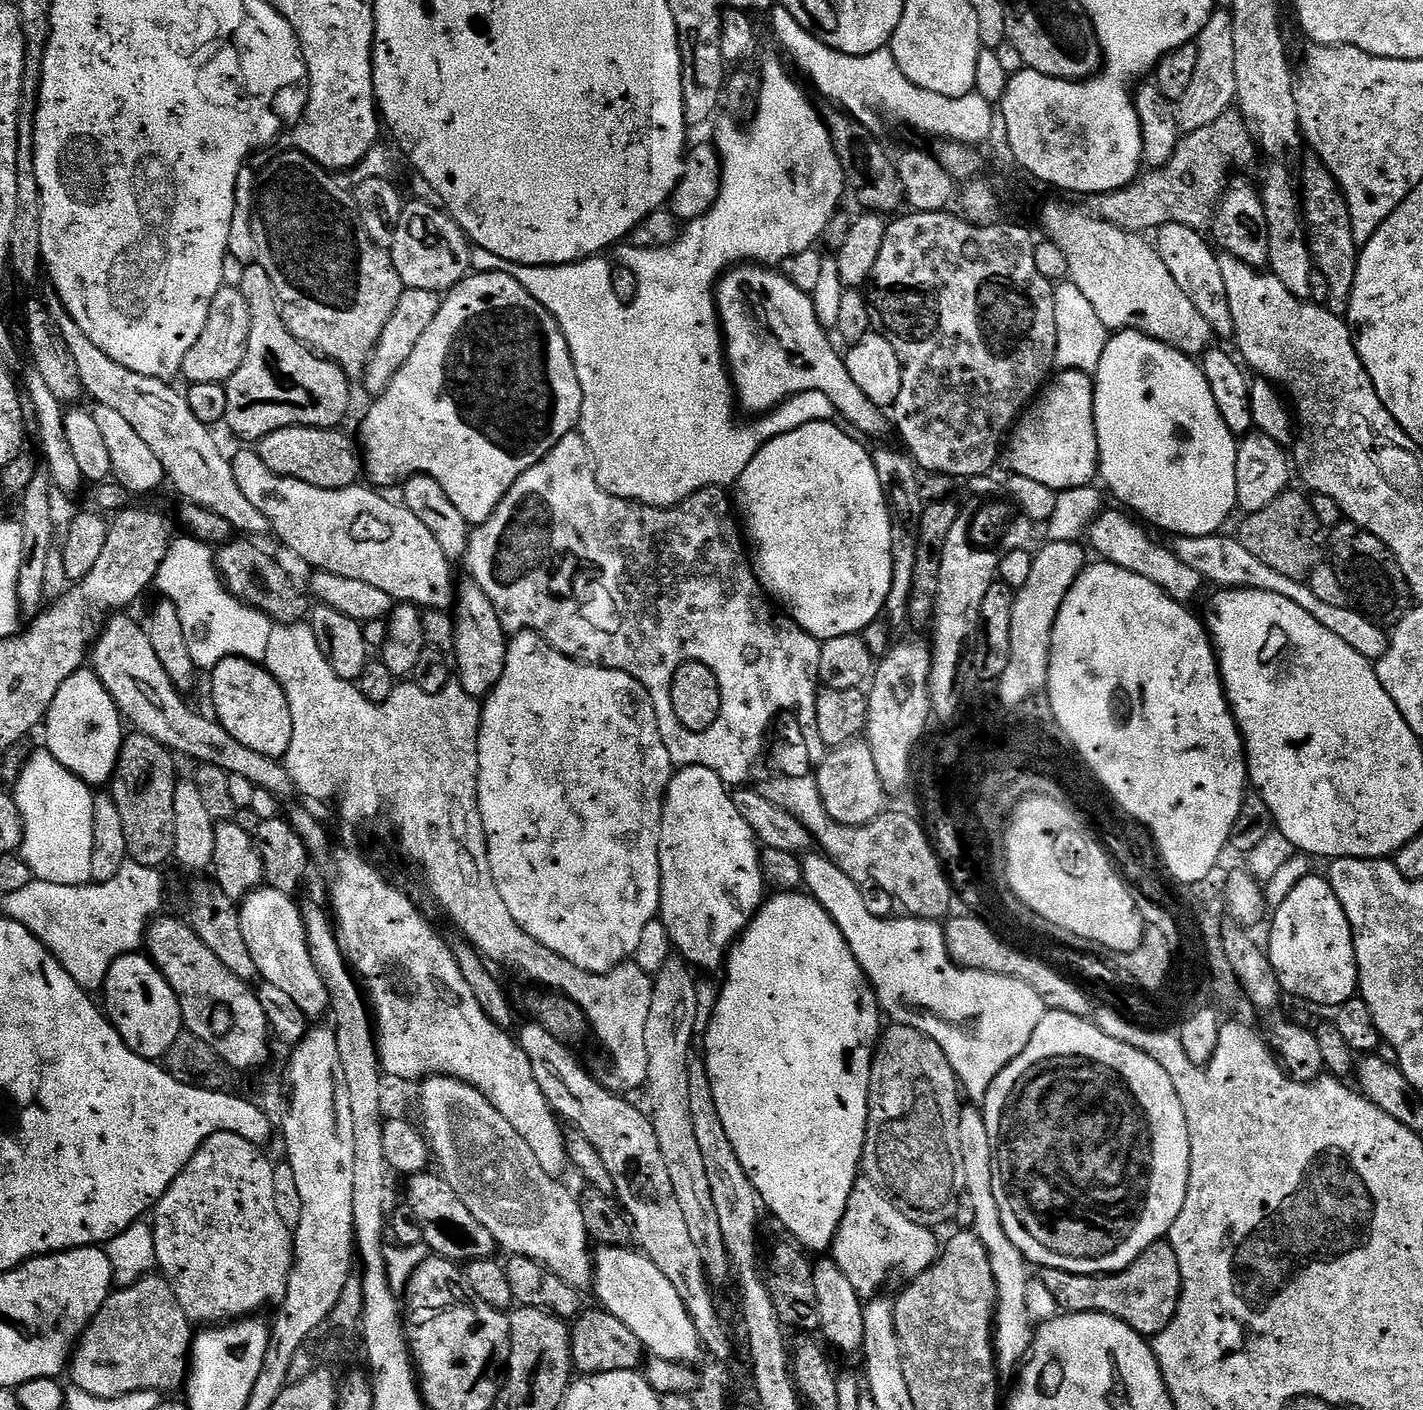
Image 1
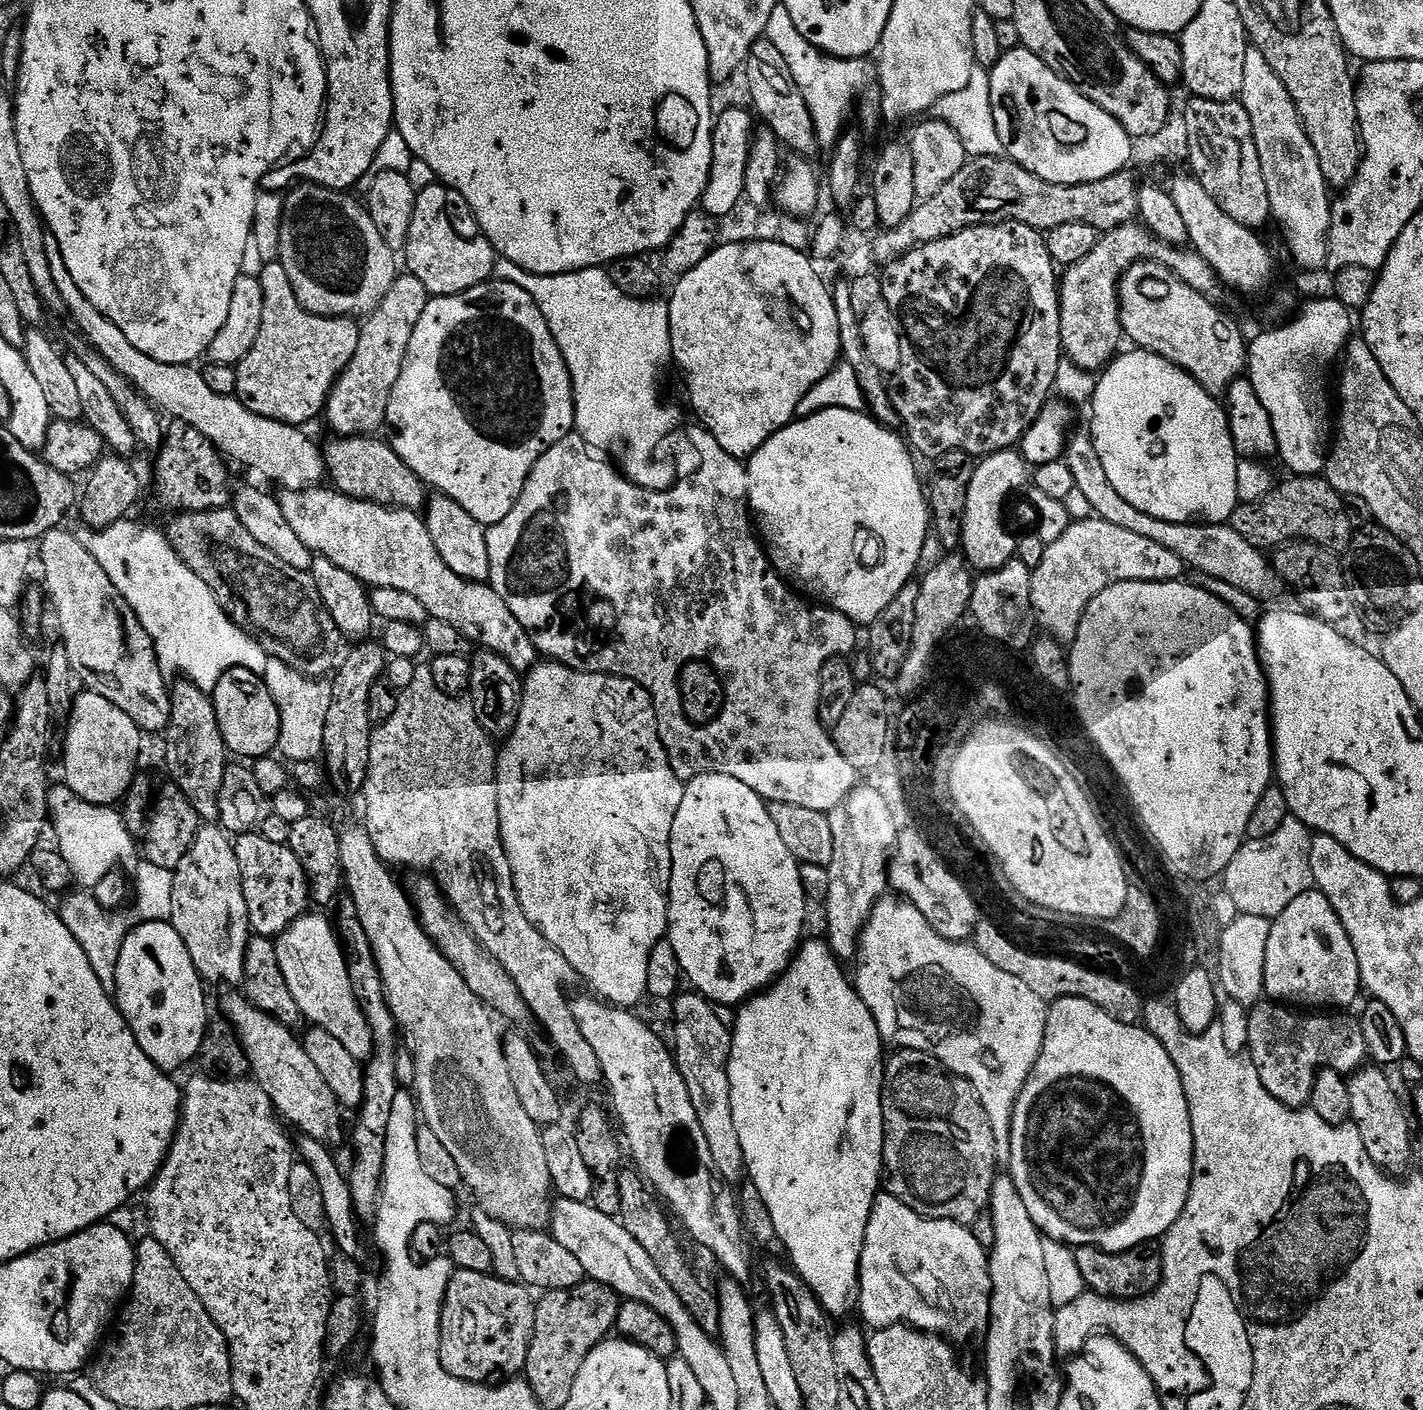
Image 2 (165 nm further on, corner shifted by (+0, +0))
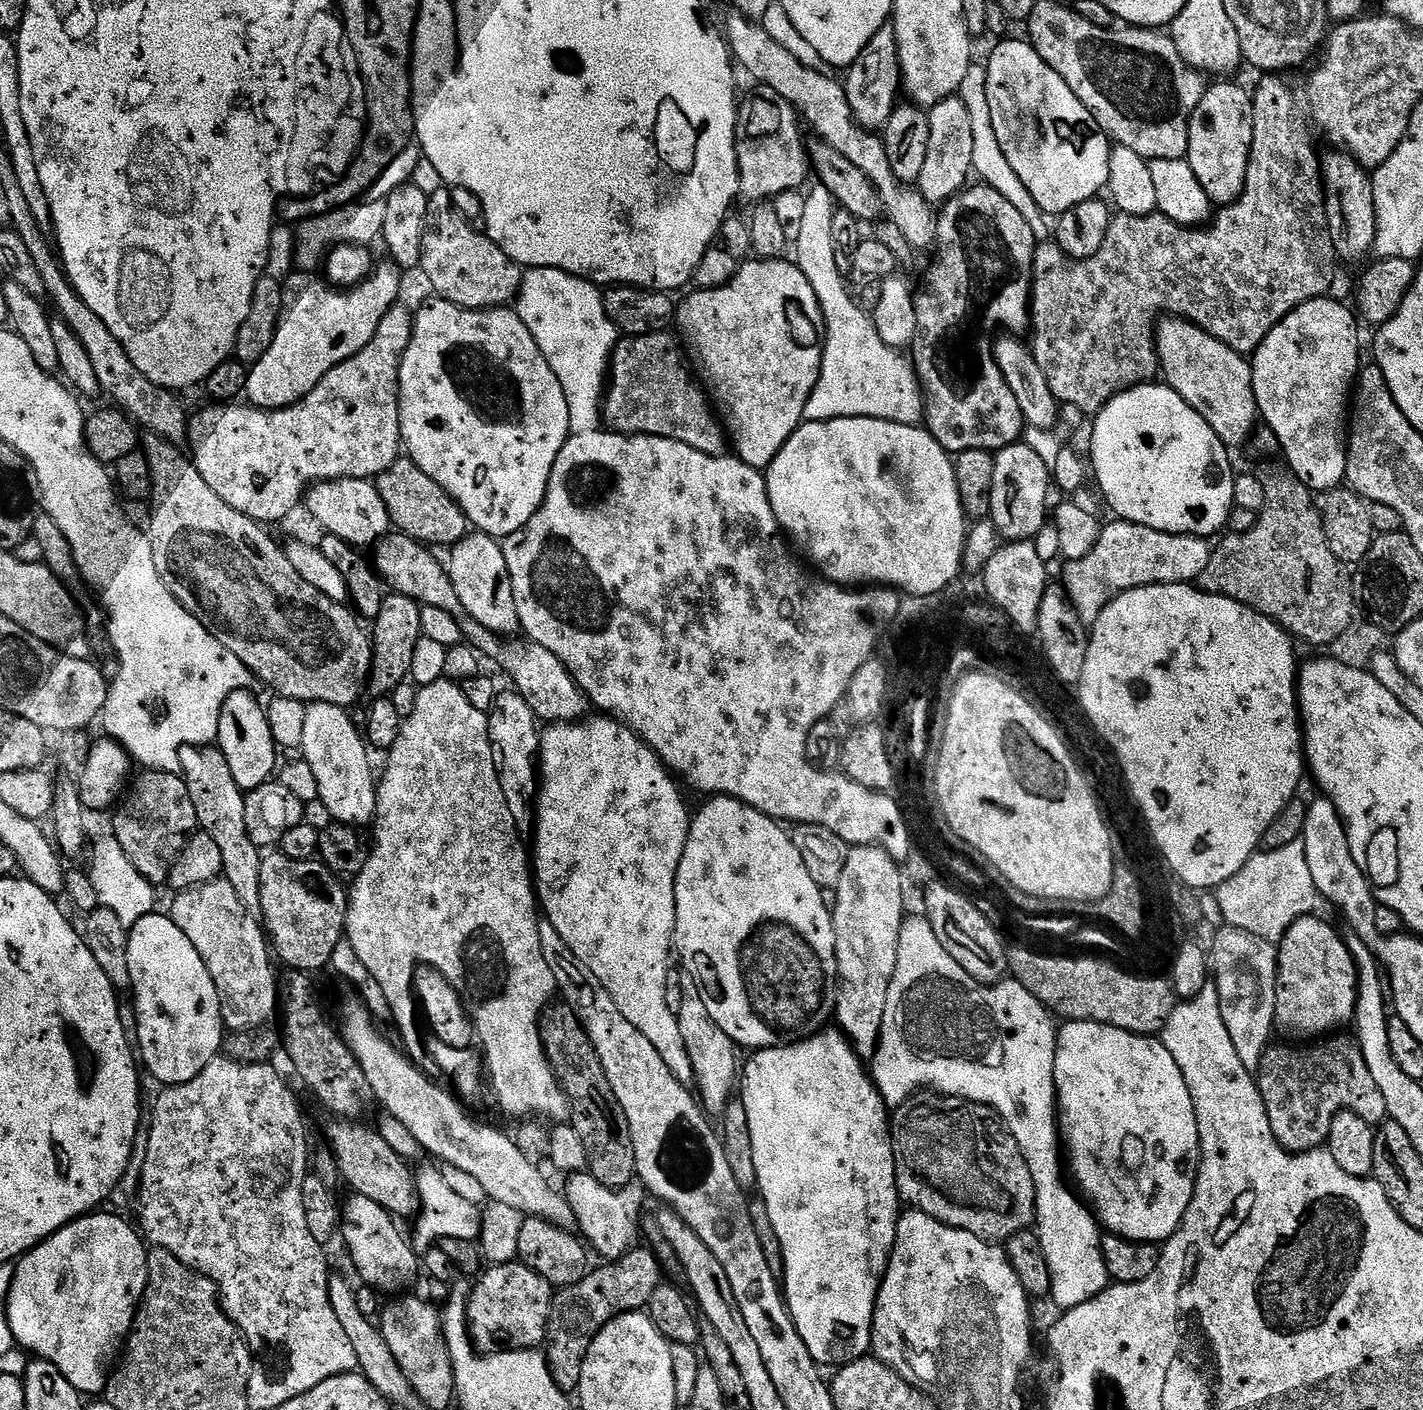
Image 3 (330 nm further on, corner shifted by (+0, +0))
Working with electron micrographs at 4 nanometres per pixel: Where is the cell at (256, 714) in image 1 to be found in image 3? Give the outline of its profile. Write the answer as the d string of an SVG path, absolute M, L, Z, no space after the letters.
M235 692L226 698L218 718L218 749L229 763L230 771L242 792L247 794L268 783L277 771L278 749L274 734L270 734L270 722L263 703L259 704L257 693Z

